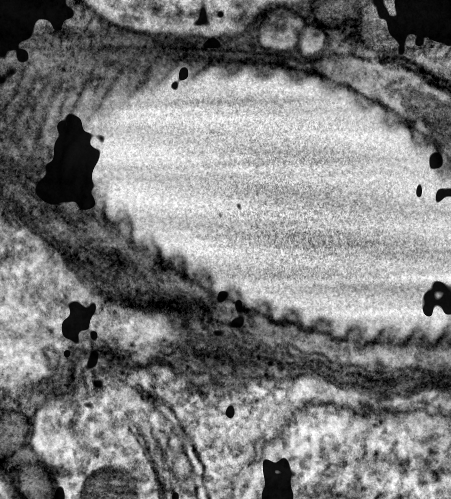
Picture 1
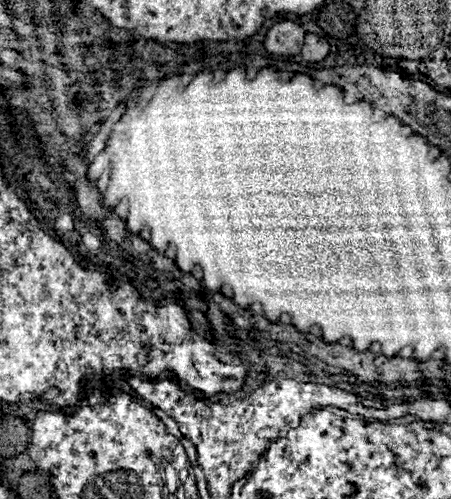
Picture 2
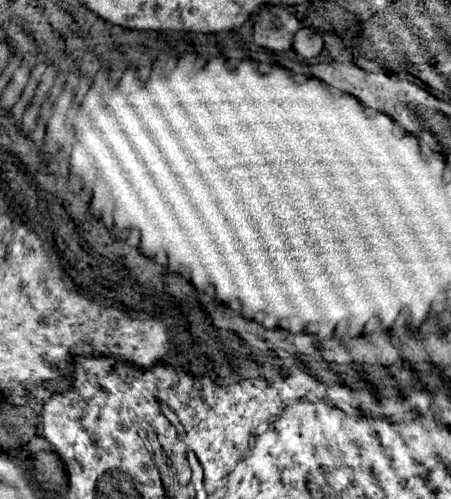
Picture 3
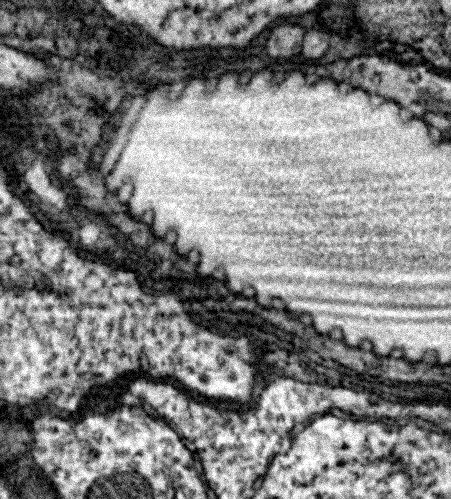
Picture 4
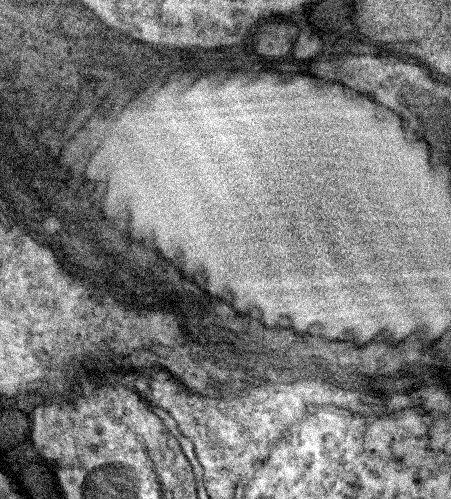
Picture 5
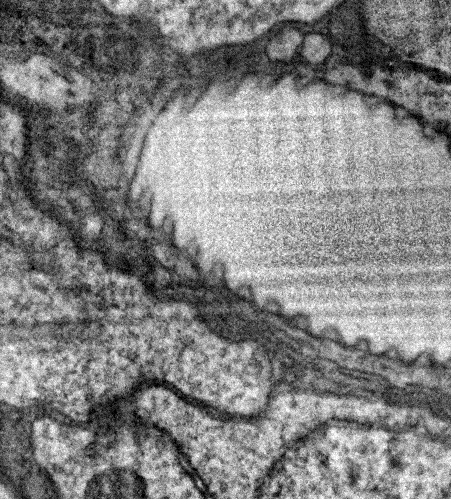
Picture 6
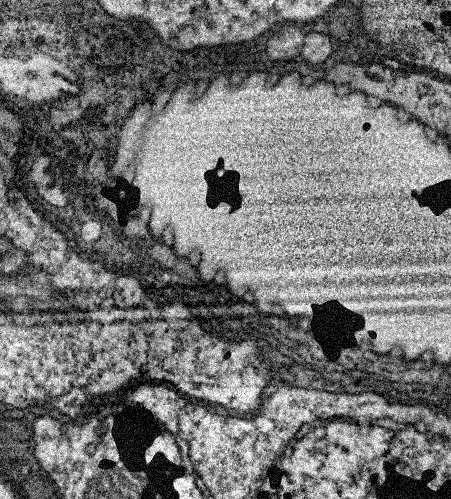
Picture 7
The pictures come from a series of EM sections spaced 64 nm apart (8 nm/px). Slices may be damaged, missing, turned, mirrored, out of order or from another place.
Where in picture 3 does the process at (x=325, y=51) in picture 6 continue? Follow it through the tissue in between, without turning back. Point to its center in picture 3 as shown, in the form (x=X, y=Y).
(x=308, y=43)

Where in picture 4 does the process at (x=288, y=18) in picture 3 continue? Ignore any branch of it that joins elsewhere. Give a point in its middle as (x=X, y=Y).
(x=288, y=40)

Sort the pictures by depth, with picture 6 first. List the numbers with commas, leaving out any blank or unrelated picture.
6, 7, 4, 2, 5, 1, 3

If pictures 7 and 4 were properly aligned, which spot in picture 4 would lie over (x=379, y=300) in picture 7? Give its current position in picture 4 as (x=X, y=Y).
(x=376, y=303)

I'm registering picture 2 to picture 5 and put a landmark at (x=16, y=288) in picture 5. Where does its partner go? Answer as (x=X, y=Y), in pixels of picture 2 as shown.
(x=32, y=283)

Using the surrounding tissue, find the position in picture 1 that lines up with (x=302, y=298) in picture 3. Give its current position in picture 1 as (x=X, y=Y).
(x=313, y=294)

